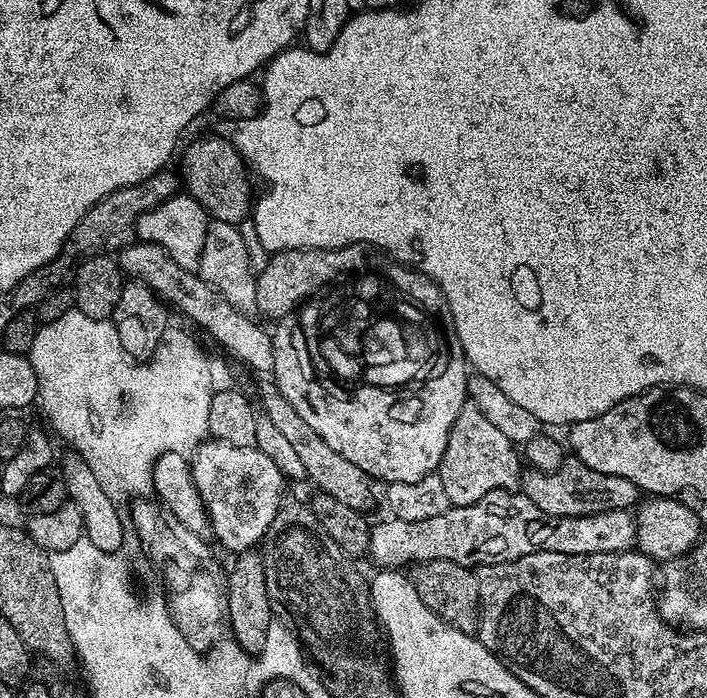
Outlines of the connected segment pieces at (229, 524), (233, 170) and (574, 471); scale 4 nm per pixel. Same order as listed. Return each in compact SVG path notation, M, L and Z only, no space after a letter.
M205 439L196 445L190 456L192 481L198 490L198 494L204 503L204 509L208 515L208 527L211 535L216 535L216 540L231 554L239 554L255 549L261 543L270 526L274 522L274 514L278 514L284 496L284 484L286 477L262 454L262 450L256 447L243 448L242 446L230 446L221 440Z
M215 134L194 141L184 152L184 170L180 173L185 191L204 208L212 220L240 225L249 217L254 204L250 172L240 152Z
M565 458L558 470L553 472L528 468L521 475L519 491L530 498L538 510L546 510L546 514L555 516L589 516L606 510L631 509L642 496L634 482L618 478L618 474L602 474L602 470L590 470L590 466L575 458Z

